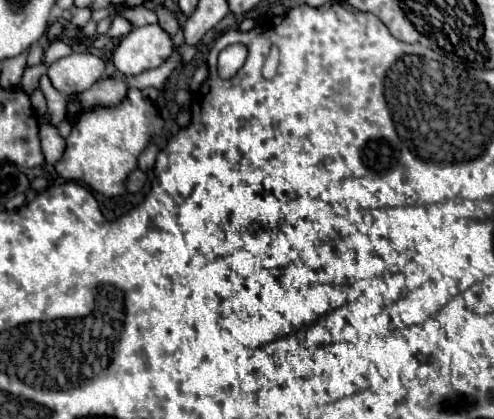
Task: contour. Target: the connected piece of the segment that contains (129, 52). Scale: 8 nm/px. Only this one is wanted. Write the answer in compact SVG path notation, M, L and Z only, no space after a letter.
M158 25L134 27L114 49L112 61L122 75L140 75L172 55L172 39Z

